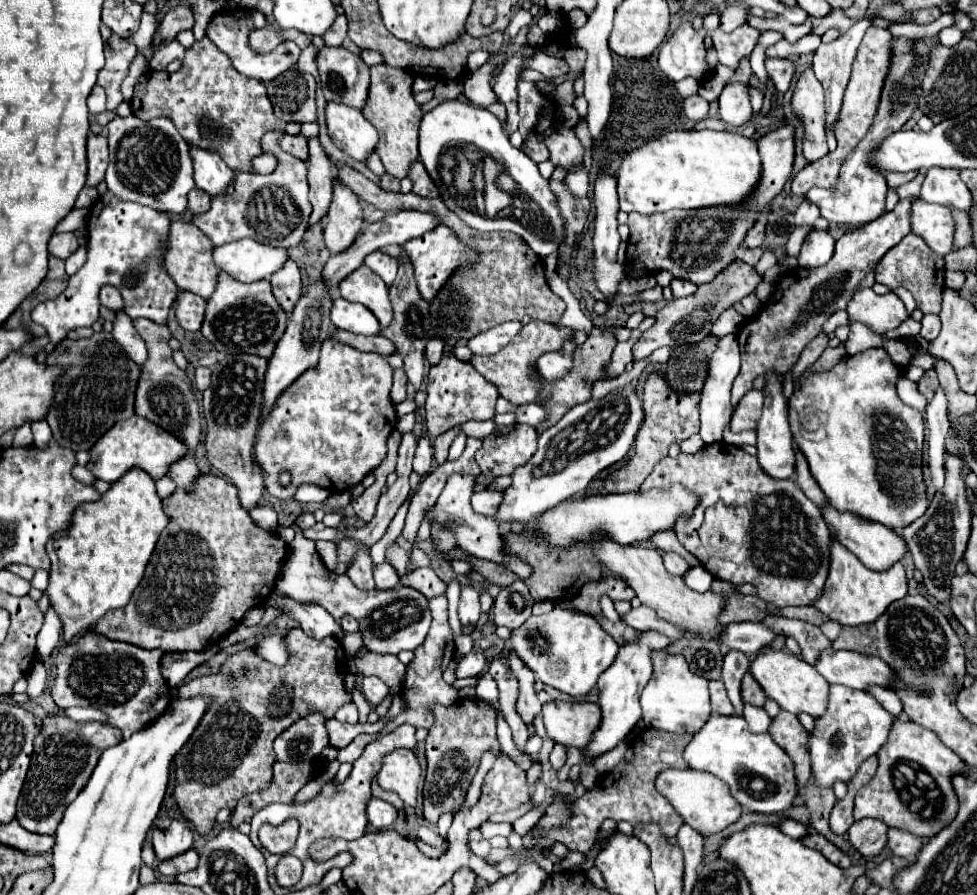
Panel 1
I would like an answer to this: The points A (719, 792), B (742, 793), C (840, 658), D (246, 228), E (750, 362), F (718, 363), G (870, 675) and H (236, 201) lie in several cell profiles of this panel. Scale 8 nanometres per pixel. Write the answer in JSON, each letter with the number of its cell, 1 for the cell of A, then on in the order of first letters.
{"A":1,"B":2,"C":3,"D":4,"E":5,"F":6,"G":3,"H":4}

